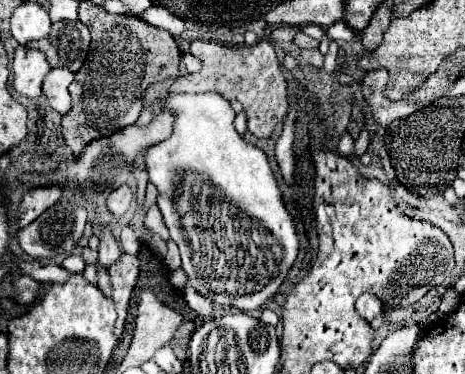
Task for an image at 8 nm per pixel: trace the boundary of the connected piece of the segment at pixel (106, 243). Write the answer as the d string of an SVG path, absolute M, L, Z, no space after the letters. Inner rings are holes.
M103 230L101 244L99 244L99 264L107 270L119 256L121 256L121 248L119 248L115 236L109 230Z

